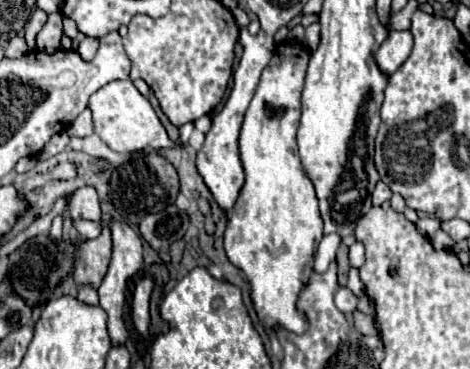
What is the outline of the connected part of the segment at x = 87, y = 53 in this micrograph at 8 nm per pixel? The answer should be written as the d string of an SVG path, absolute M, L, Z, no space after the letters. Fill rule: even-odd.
M85 38L85 40L79 44L77 52L81 54L83 60L91 60L91 58L95 56L97 48L99 48L99 40L97 40L97 38Z

